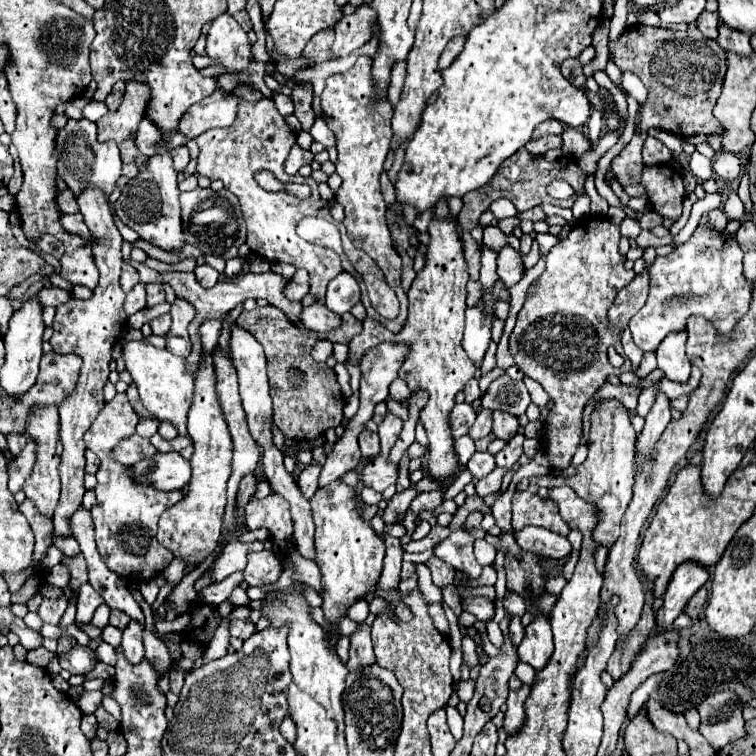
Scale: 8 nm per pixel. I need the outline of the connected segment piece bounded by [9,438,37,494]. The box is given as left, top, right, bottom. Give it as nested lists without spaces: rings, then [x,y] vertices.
[[[29,438],[25,450],[21,452],[21,456],[17,456],[17,458],[13,460],[13,464],[9,466],[9,490],[11,490],[13,494],[19,492],[19,490],[23,488],[23,484],[25,484],[25,478],[29,478],[29,474],[31,474],[31,470],[33,470],[35,456],[37,456],[37,454],[33,454],[33,440]]]

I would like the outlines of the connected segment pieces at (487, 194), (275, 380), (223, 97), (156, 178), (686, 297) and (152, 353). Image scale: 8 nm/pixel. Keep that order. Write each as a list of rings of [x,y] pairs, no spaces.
[[[525,148],[517,150],[517,154],[513,154],[513,158],[507,158],[503,164],[501,164],[501,170],[497,170],[497,174],[481,188],[481,190],[473,190],[469,194],[463,196],[463,210],[459,214],[459,222],[461,222],[461,230],[463,232],[469,232],[471,228],[475,228],[479,224],[479,216],[489,208],[489,204],[497,198],[509,198],[515,208],[519,212],[523,210],[529,210],[533,206],[539,206],[541,202],[549,202],[549,204],[555,204],[555,206],[561,206],[561,208],[571,208],[577,194],[567,198],[567,200],[555,200],[547,194],[547,186],[553,182],[553,180],[565,180],[573,186],[575,192],[583,192],[583,182],[585,182],[585,174],[581,172],[581,168],[575,164],[573,158],[569,156],[563,156],[555,162],[547,162],[543,156],[535,156],[535,154],[529,154]]]
[[[270,304],[253,311],[243,310],[237,322],[249,330],[265,350],[273,398],[273,420],[287,438],[311,442],[343,422],[345,398],[337,382],[337,374],[327,364],[315,362],[309,354],[311,342],[319,338],[315,332],[303,332],[289,318],[285,318],[281,310]]]
[[[217,88],[211,96],[193,104],[185,118],[181,118],[181,132],[189,138],[197,138],[205,130],[231,126],[237,118],[237,106],[243,98],[235,92],[227,92],[225,88]]]
[[[163,152],[159,156],[151,156],[147,168],[141,170],[131,182],[127,182],[119,200],[115,202],[115,212],[129,228],[139,234],[139,238],[163,250],[177,250],[183,246],[179,192],[181,190],[177,186],[177,172],[173,170],[171,154]]]
[[[701,226],[669,256],[657,256],[649,266],[649,298],[631,318],[629,328],[635,344],[643,352],[655,352],[669,332],[685,330],[685,320],[693,314],[709,320],[721,336],[729,336],[751,302],[751,284],[743,278],[743,258],[733,234]]]
[[[133,340],[123,346],[125,364],[129,374],[133,376],[143,406],[159,420],[171,422],[180,435],[187,435],[187,412],[193,402],[195,390],[195,372],[187,370],[187,360],[177,358],[167,350],[157,350],[147,340]]]

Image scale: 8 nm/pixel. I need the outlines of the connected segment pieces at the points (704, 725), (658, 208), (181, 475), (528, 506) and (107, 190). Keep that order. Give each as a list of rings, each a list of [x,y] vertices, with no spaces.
[[[717,692],[699,704],[701,714],[701,734],[707,742],[721,750],[725,744],[745,738],[745,720],[741,716],[743,704],[737,694]]]
[[[669,164],[645,166],[641,184],[647,188],[647,198],[655,212],[663,218],[679,218],[679,210],[683,206],[685,190],[681,174]]]
[[[179,452],[155,454],[153,458],[145,458],[133,466],[135,480],[139,484],[155,486],[157,490],[179,490],[189,484],[191,478],[191,462],[185,460]]]
[[[515,492],[513,496],[513,530],[523,530],[525,526],[541,526],[551,532],[557,532],[567,536],[570,532],[569,526],[553,500],[541,500],[537,494]]]
[[[81,118],[67,120],[67,124],[57,132],[57,176],[65,180],[65,184],[73,190],[73,194],[81,194],[85,186],[97,186],[103,194],[111,194],[117,178],[121,176],[121,158],[115,142],[99,142],[97,140],[97,124]]]

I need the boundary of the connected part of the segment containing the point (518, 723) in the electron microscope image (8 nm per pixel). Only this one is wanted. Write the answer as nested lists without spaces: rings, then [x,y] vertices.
[[[521,686],[517,692],[509,692],[507,698],[507,712],[505,712],[505,732],[507,736],[513,736],[521,730],[521,726],[525,724],[525,698],[529,696],[529,686]]]

